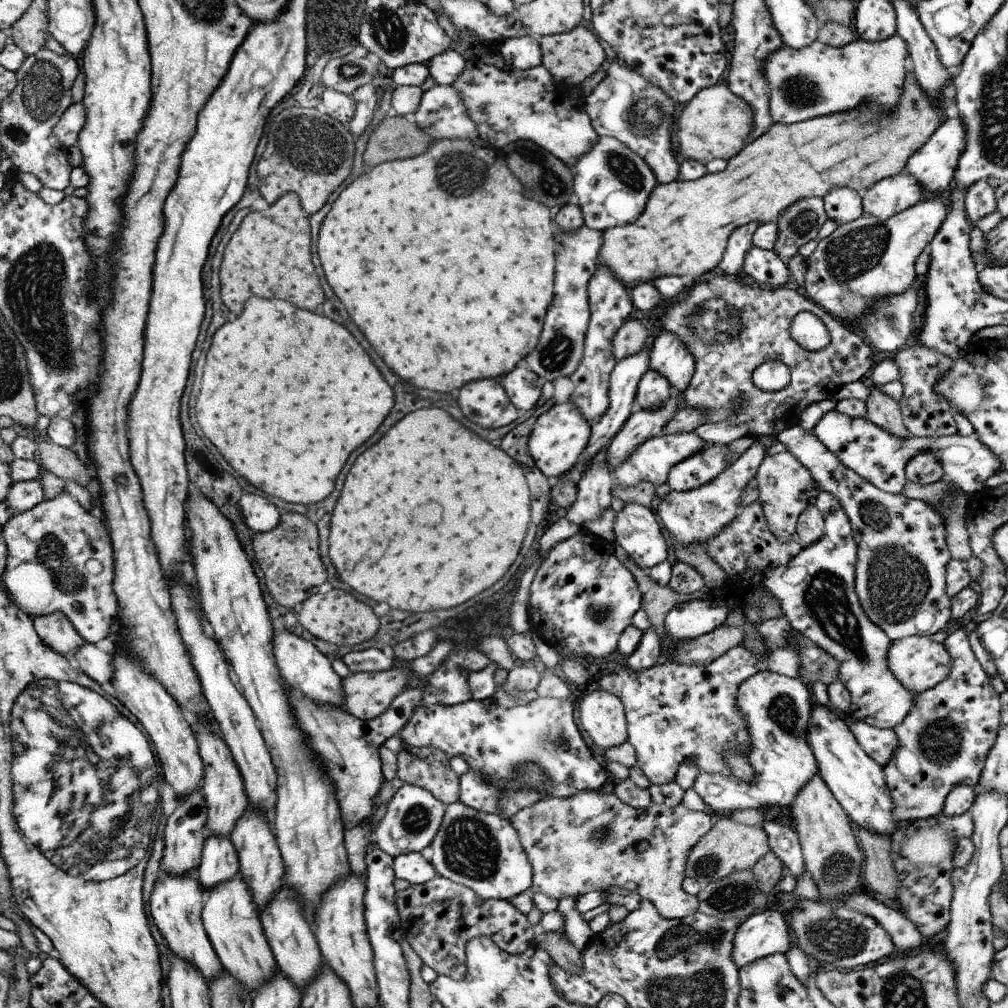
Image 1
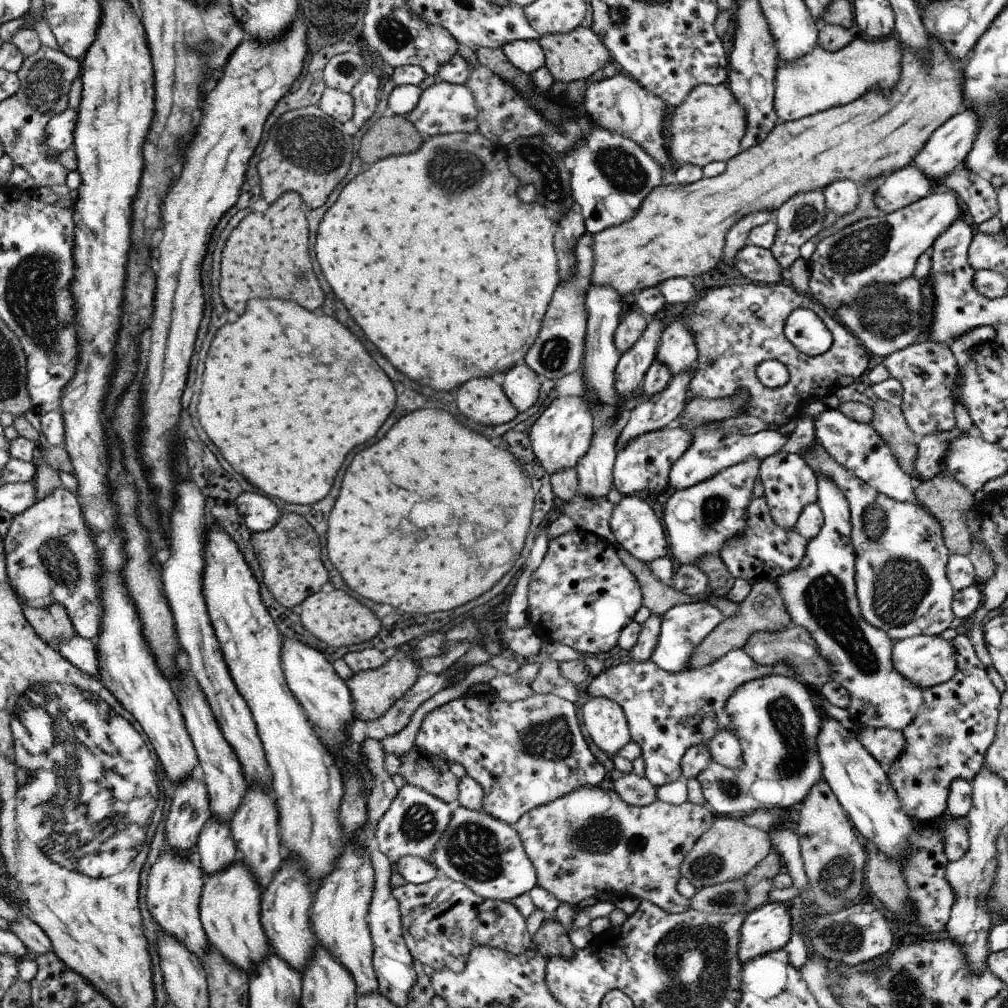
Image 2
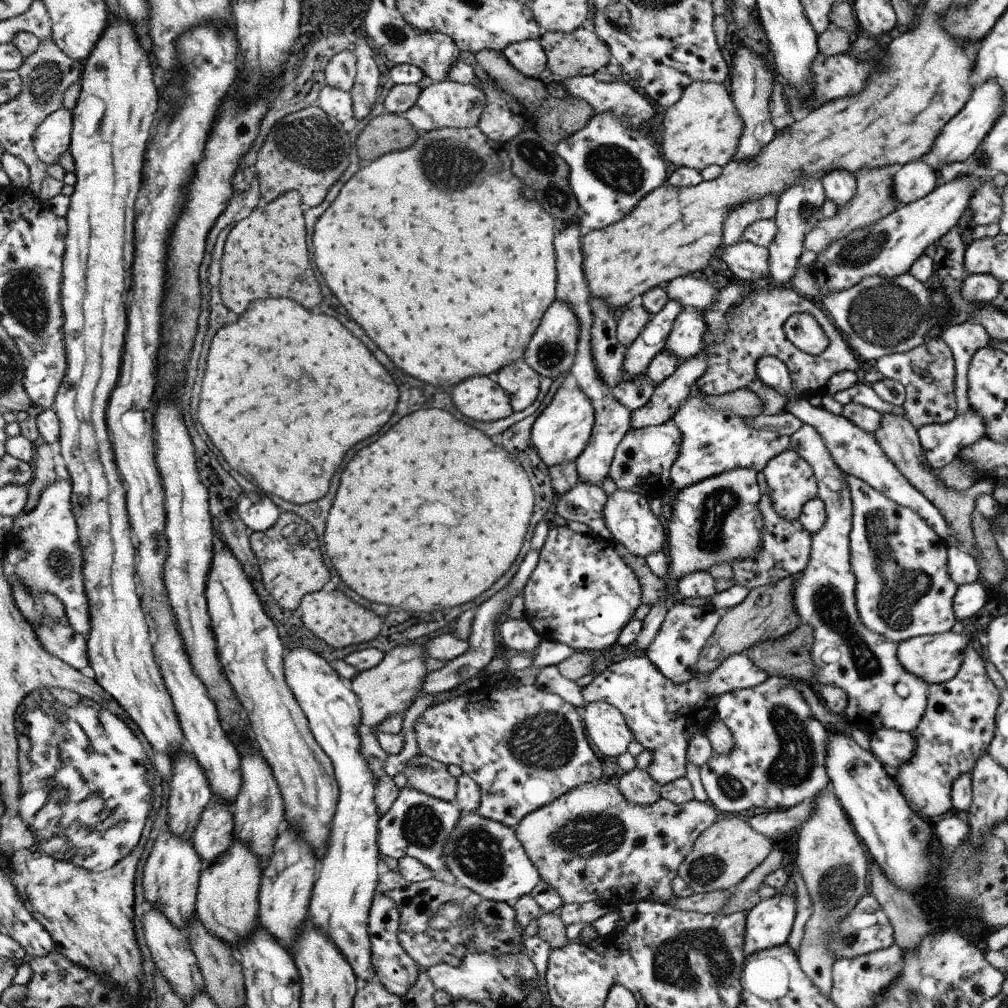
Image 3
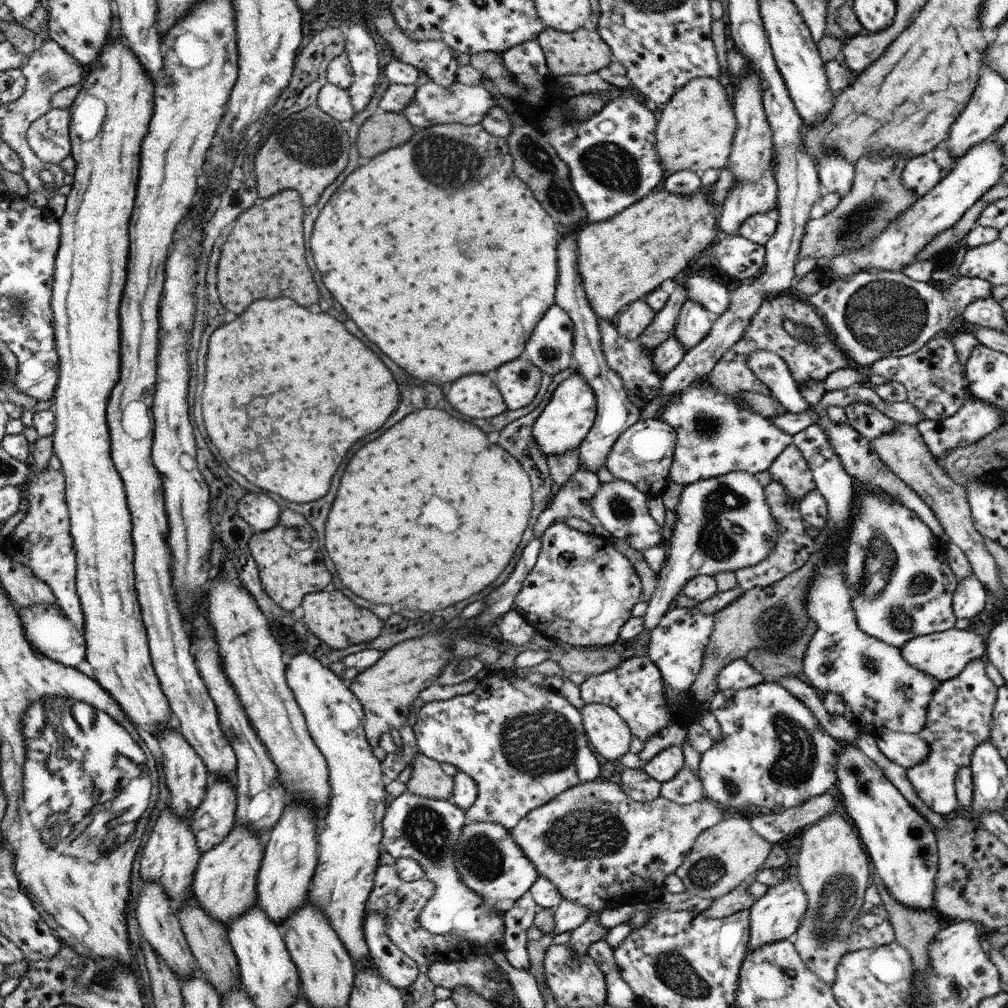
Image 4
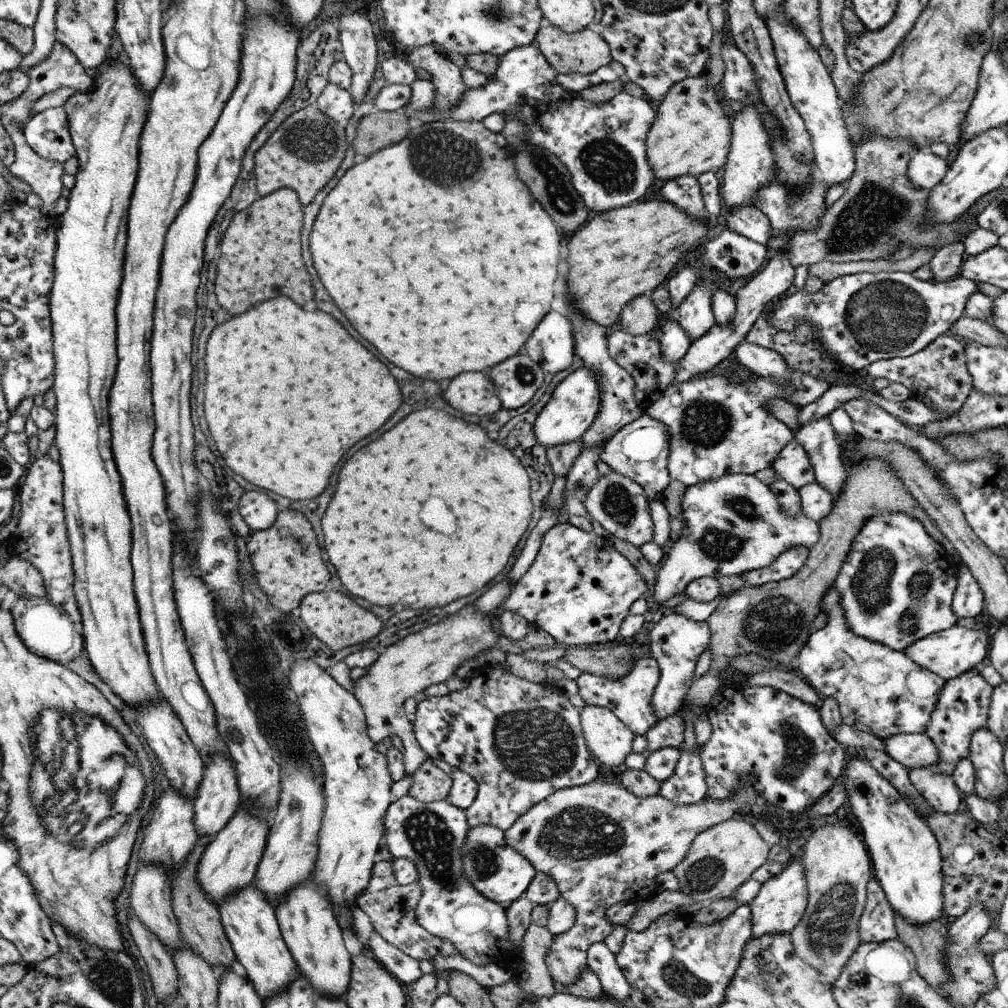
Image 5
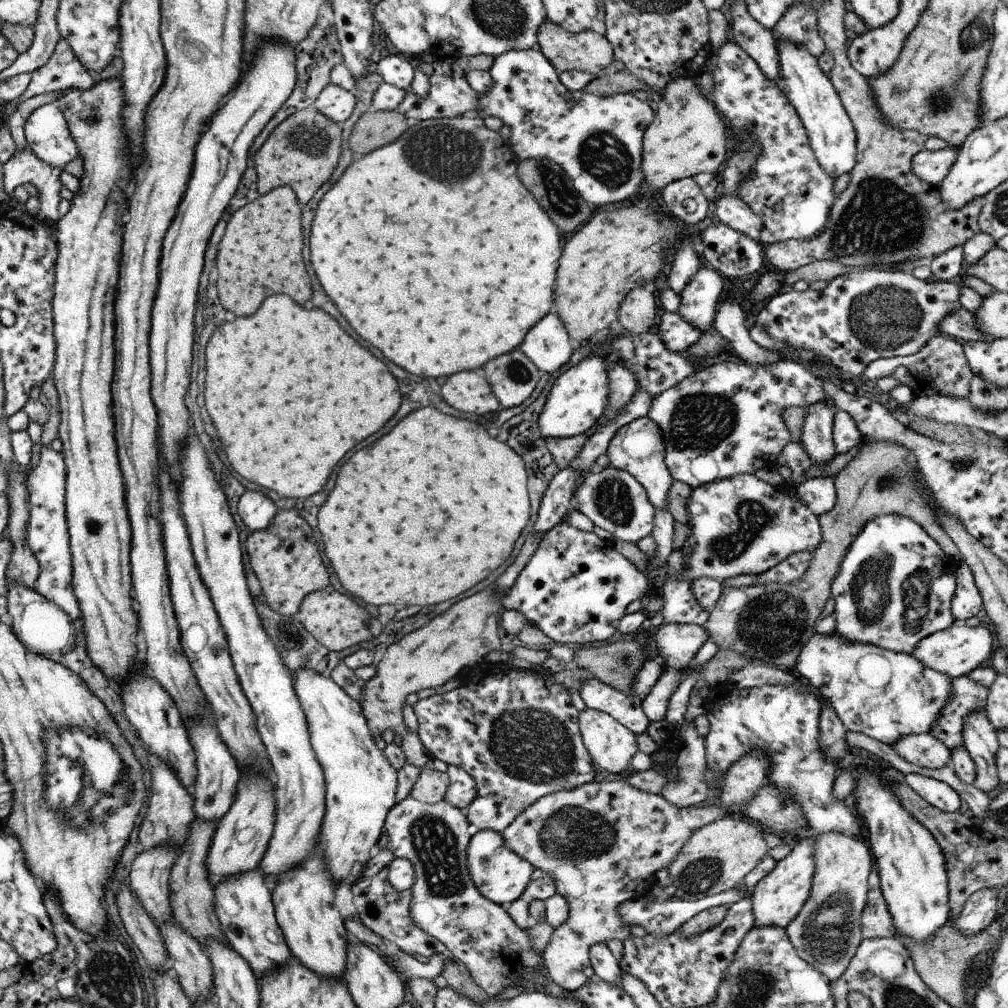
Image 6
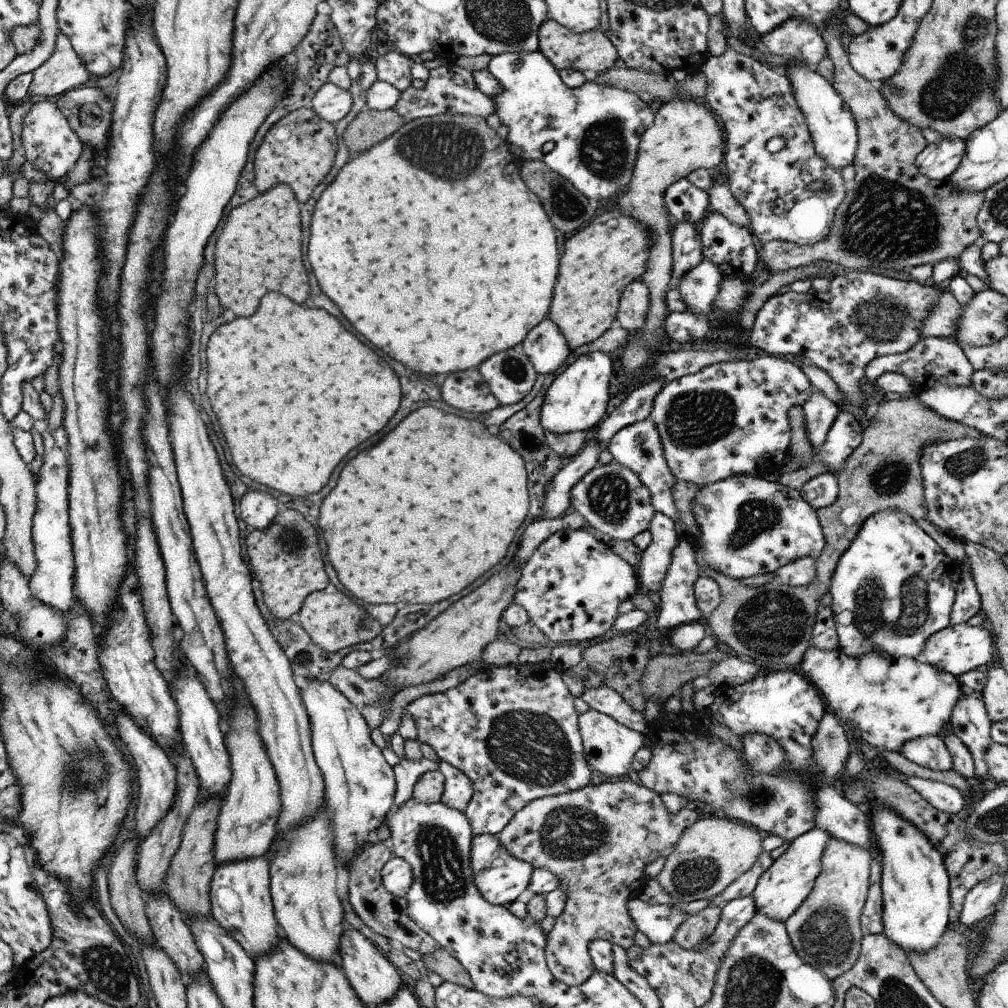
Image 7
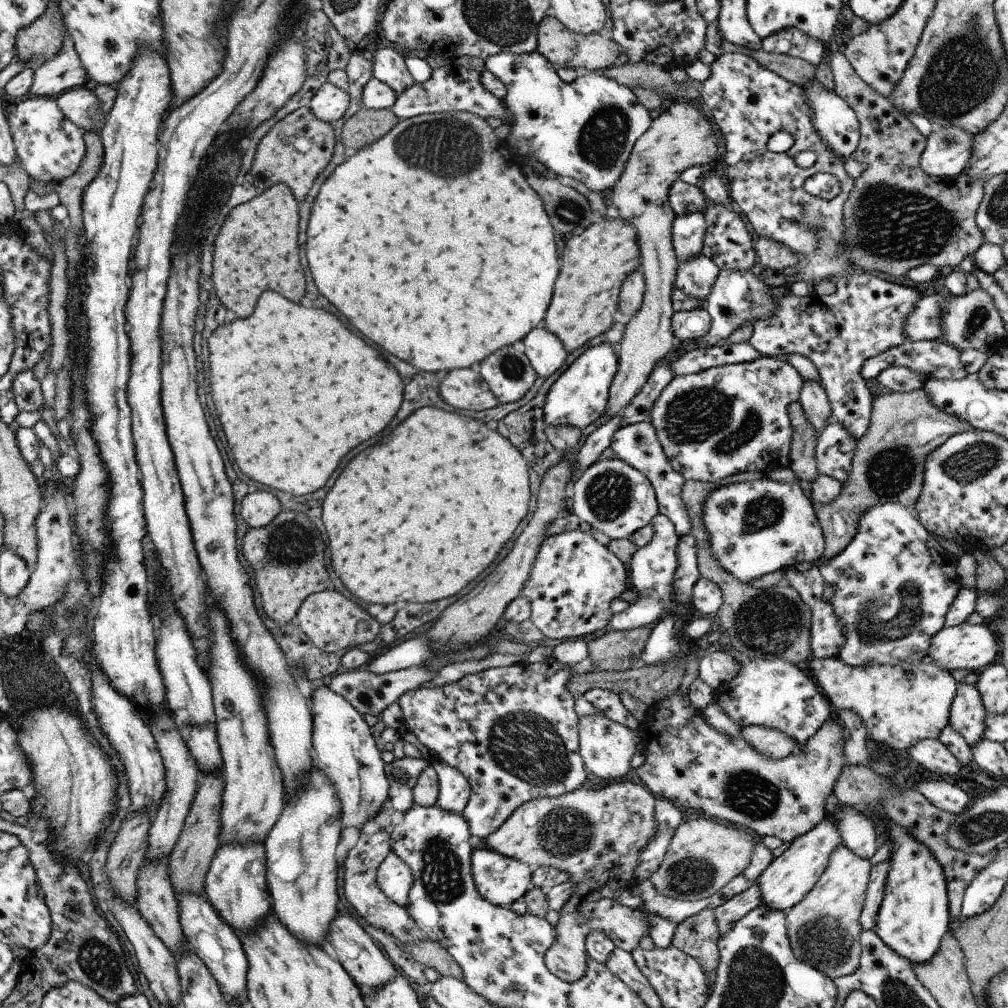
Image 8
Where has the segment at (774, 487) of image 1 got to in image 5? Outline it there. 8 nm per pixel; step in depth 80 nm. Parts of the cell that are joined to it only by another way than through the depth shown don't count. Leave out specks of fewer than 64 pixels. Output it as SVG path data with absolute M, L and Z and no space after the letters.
M791 440L780 451L772 468L777 472L778 478L788 482L796 490L815 482L815 474L808 455L795 440Z

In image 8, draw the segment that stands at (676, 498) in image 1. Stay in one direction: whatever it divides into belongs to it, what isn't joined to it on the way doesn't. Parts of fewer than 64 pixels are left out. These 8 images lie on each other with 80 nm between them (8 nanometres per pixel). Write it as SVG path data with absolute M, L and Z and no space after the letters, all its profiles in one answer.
M764 477L713 488L703 502L702 520L712 556L741 583L751 584L755 578L796 567L801 562L817 563L825 549L825 536L812 502L795 483L780 483Z

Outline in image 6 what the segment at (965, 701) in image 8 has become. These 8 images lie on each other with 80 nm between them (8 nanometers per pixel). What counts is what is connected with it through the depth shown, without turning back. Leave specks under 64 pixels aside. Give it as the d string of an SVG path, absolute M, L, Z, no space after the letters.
M984 709L969 714L963 726L963 746L975 764L973 785L982 792L990 792L1001 784L997 773L997 752L1001 747L997 730L988 720Z

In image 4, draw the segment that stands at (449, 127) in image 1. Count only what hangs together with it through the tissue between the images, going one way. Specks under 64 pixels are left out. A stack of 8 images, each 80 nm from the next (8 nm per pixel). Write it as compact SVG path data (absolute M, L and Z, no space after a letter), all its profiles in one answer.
M430 80L424 85L417 86L414 98L402 113L410 121L411 125L418 126L420 129L452 123L477 125L481 124L482 119L492 105L495 105L495 103L487 90L482 88L466 89L458 81L452 83L449 87L445 87Z

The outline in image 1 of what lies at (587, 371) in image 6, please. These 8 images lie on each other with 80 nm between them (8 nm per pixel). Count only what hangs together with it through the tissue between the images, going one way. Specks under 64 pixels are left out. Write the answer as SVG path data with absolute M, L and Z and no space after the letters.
M568 400L561 405L554 405L538 417L529 436L528 448L540 472L550 480L566 475L576 463L580 462L584 448L591 438L591 425L586 417Z

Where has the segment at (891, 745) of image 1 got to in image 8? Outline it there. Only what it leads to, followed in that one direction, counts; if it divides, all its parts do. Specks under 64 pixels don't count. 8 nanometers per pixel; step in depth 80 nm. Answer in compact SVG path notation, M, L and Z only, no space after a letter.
M924 739L906 750L908 758L931 774L938 774L941 778L956 776L960 772L961 764L956 757L940 742L940 739Z

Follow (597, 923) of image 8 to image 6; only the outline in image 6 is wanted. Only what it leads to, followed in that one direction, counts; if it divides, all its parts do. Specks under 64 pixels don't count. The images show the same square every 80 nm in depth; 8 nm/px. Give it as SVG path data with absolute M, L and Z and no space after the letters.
M753 749L737 760L722 778L720 804L679 807L668 802L661 794L653 795L634 788L626 780L592 781L592 784L543 796L519 815L502 832L504 844L535 865L536 869L552 876L557 893L567 900L570 908L568 920L561 927L553 929L550 942L541 954L549 978L569 992L575 992L590 982L595 974L588 959L590 948L612 939L623 942L630 935L629 925L623 922L618 912L622 898L632 898L632 888L628 886L638 887L636 882L642 883L646 874L657 874L659 870L667 869L695 830L730 814L736 815L736 811L752 800L759 788L766 784L769 762L769 756L760 749Z

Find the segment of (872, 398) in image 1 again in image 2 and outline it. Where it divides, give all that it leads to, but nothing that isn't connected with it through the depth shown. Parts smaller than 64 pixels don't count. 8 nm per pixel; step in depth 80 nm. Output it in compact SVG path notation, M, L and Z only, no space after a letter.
M878 399L873 404L871 425L885 443L889 444L899 465L914 478L915 483L918 482L914 463L920 438L911 431L901 407Z

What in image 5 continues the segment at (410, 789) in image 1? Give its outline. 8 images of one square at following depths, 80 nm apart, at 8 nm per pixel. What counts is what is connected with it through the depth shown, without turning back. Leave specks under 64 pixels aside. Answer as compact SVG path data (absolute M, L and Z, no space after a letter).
M408 794L393 800L386 814L386 834L383 835L382 841L388 846L394 859L402 857L411 860L418 869L418 882L423 888L415 910L418 924L434 936L451 940L464 958L480 966L496 962L501 953L513 950L513 945L506 910L500 903L485 897L463 871L462 848L468 831L470 821L465 809L458 808L447 799L425 803Z

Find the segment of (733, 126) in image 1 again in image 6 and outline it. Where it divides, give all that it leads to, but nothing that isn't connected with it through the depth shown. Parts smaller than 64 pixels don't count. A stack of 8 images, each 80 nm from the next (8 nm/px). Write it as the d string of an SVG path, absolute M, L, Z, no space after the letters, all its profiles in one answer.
M693 77L671 80L663 90L662 96L658 97L658 101L658 111L643 136L642 170L645 182L654 188L650 195L655 191L662 192L667 184L678 179L695 177L700 173L716 173L722 162L727 160L731 147L726 120L717 111L712 100L706 98L699 89Z

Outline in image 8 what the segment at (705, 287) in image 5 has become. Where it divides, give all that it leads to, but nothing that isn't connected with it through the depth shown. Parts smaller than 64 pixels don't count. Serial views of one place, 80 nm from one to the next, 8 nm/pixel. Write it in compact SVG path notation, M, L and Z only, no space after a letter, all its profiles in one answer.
M702 254L696 255L683 263L678 263L675 286L684 294L705 302L712 292L720 269L711 258Z

